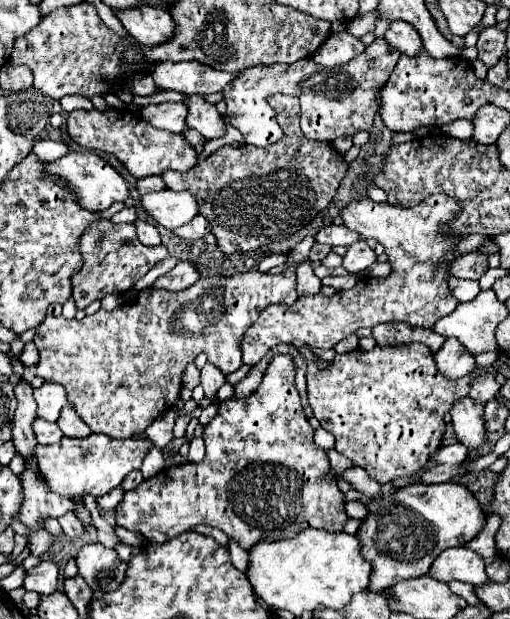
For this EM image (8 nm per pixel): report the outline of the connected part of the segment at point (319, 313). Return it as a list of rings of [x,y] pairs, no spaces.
[[[428,196],[424,200],[424,204],[418,204],[414,208],[398,208],[398,206],[390,206],[390,204],[376,204],[372,200],[354,200],[350,202],[344,210],[342,210],[342,218],[344,224],[350,230],[356,230],[362,238],[372,238],[378,240],[378,244],[384,246],[384,252],[390,258],[392,264],[392,272],[386,278],[368,278],[364,284],[356,284],[352,290],[348,292],[336,292],[334,296],[324,296],[324,294],[316,294],[316,296],[300,296],[290,308],[282,306],[282,304],[270,304],[268,308],[264,308],[260,312],[260,318],[246,330],[244,340],[242,340],[242,358],[244,364],[258,364],[262,360],[262,356],[266,356],[266,352],[270,352],[272,346],[276,344],[304,344],[310,348],[334,348],[340,340],[344,340],[346,336],[354,334],[358,328],[374,328],[376,324],[384,324],[384,322],[406,322],[410,326],[420,326],[420,328],[434,328],[434,324],[454,312],[456,304],[454,304],[454,296],[446,284],[446,280],[450,278],[450,264],[462,256],[456,254],[456,246],[462,240],[462,236],[454,234],[448,228],[448,222],[454,220],[454,216],[458,216],[458,212],[462,212],[462,204],[458,204],[454,200],[454,196]]]

